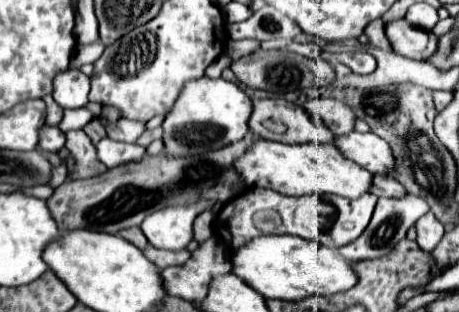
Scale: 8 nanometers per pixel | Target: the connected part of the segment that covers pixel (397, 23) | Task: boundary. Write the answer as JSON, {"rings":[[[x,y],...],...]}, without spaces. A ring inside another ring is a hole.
{"rings":[[[393,19],[385,25],[387,39],[391,47],[395,47],[395,53],[415,59],[415,61],[425,61],[427,57],[433,55],[437,37],[431,31],[423,31],[419,27],[413,27],[405,19]]]}

